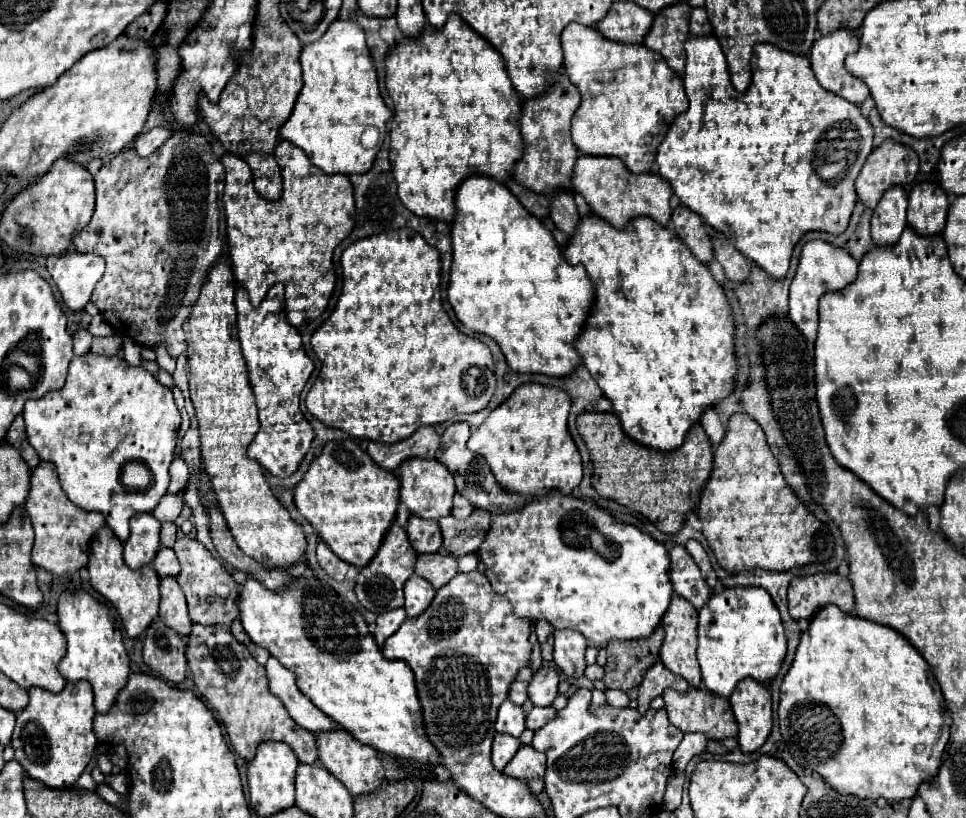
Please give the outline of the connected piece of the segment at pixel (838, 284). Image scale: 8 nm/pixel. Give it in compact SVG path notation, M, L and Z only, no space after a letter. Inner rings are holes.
M810 240L804 244L796 276L790 284L790 318L802 330L802 334L814 342L818 330L818 298L828 290L842 290L854 282L858 272L858 262L840 246L834 246L824 240Z

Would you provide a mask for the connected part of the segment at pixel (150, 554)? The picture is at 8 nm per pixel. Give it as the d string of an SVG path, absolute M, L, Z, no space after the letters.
M138 512L130 518L130 538L124 542L124 562L136 570L150 564L160 548L160 522L150 512Z

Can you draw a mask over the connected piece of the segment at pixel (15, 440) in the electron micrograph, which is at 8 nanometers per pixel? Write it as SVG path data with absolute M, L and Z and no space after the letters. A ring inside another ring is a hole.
M20 414L16 416L16 420L14 420L12 426L10 426L8 436L6 436L6 442L12 444L12 446L20 452L20 456L26 460L26 464L28 464L30 468L38 466L40 458L38 458L38 454L32 450L30 442L26 440L26 434L24 434L24 420L20 418Z

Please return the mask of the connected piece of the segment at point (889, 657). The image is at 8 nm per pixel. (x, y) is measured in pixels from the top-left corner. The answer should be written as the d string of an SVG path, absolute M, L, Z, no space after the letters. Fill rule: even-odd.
M824 606L820 608L812 618L810 618L810 626L808 626L808 632L806 632L806 640L802 638L802 642L798 644L796 648L796 656L794 656L794 662L788 670L788 674L784 676L782 680L782 686L780 686L780 708L778 708L778 718L780 718L780 732L782 732L782 738L786 740L790 752L792 752L792 758L804 766L808 766L810 770L818 772L826 782L830 782L830 786L834 790L838 790L840 794L854 794L858 798L870 798L870 800L876 800L876 798L886 798L888 802L896 800L904 800L904 798L914 798L916 796L916 790L922 782L930 780L936 770L940 768L940 758L942 758L942 752L944 752L944 746L948 742L948 736L950 736L950 718L944 710L944 704L942 704L942 694L940 694L940 688L934 680L932 674L928 674L928 664L924 662L924 658L920 656L920 652L914 650L914 646L910 642L906 642L906 638L888 628L888 626L880 626L876 622L868 622L864 618L858 618L854 614L846 614L842 612L838 606ZM918 744L924 744L926 750L924 752L916 752L916 746Z

